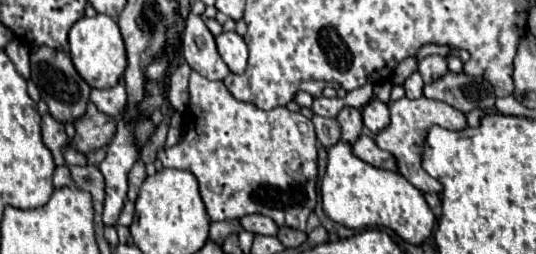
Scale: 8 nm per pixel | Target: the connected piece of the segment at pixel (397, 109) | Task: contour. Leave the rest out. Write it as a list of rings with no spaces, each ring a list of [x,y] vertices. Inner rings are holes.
[[[425,96],[417,98],[417,100],[409,100],[409,98],[401,98],[397,102],[391,102],[389,104],[389,112],[391,112],[391,124],[379,132],[375,136],[375,142],[381,150],[387,150],[391,152],[395,158],[397,158],[397,164],[399,164],[399,172],[413,184],[417,186],[421,192],[431,192],[431,194],[441,194],[443,186],[439,180],[435,180],[433,176],[429,176],[423,166],[421,166],[421,160],[423,160],[423,140],[429,132],[429,128],[433,124],[441,126],[441,128],[447,128],[447,130],[463,130],[467,126],[467,118],[463,112],[447,106],[445,102],[437,102],[437,100],[429,100]]]

